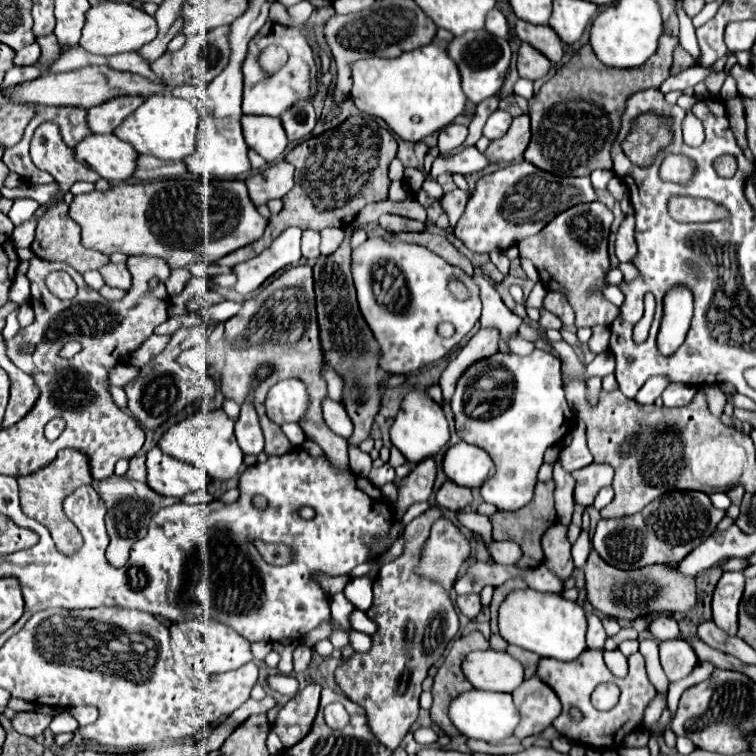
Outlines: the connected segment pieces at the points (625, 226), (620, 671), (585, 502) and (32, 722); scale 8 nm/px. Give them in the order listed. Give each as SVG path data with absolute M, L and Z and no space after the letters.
M626 215L616 235L616 257L618 261L632 261L636 257L636 239L634 239L634 215Z
M618 649L613 651L605 650L603 658L606 666L617 677L625 677L628 672L627 657L625 657Z
M590 463L578 471L572 473L574 481L576 481L576 489L574 489L574 503L582 505L582 507L590 507L594 503L596 493L612 483L614 471L608 465L596 465Z
M30 711L30 713L16 713L10 719L10 723L18 733L32 737L32 735L40 735L48 727L50 719L52 717L42 711Z

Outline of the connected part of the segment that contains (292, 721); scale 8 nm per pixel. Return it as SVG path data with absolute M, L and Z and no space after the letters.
M318 683L306 685L278 713L272 729L282 739L284 747L292 747L292 743L298 743L300 739L304 739L304 735L308 735L312 727L312 719L316 717L318 711L320 689L322 687Z

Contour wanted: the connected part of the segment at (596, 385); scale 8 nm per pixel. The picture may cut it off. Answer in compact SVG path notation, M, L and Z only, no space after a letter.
M592 377L592 379L588 379L588 381L586 381L586 385L588 385L588 387L586 387L588 401L594 405L594 403L598 401L598 391L602 389L602 387L600 387L600 379L598 379L598 377Z

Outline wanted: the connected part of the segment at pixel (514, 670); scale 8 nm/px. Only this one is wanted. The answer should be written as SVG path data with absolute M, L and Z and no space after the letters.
M472 651L462 661L462 673L466 679L484 691L512 693L524 681L522 665L508 653L498 651Z

